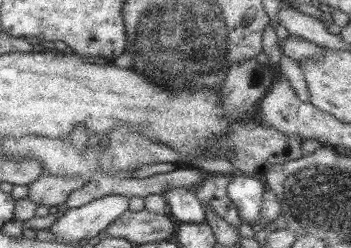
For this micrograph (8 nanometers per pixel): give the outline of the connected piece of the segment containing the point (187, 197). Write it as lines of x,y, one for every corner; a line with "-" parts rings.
172,186
164,190
164,199
168,203
168,214
178,224
203,224
206,223
206,210
202,203
196,198
194,188
186,186

